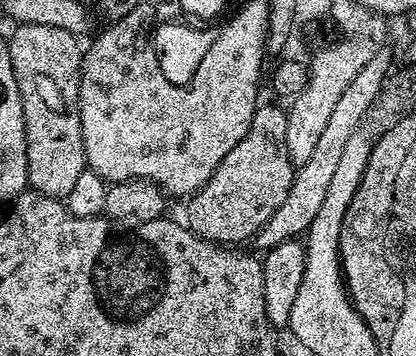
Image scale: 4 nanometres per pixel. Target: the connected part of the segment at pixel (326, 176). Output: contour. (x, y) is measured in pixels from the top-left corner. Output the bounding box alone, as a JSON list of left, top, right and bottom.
[254,51,389,251]

